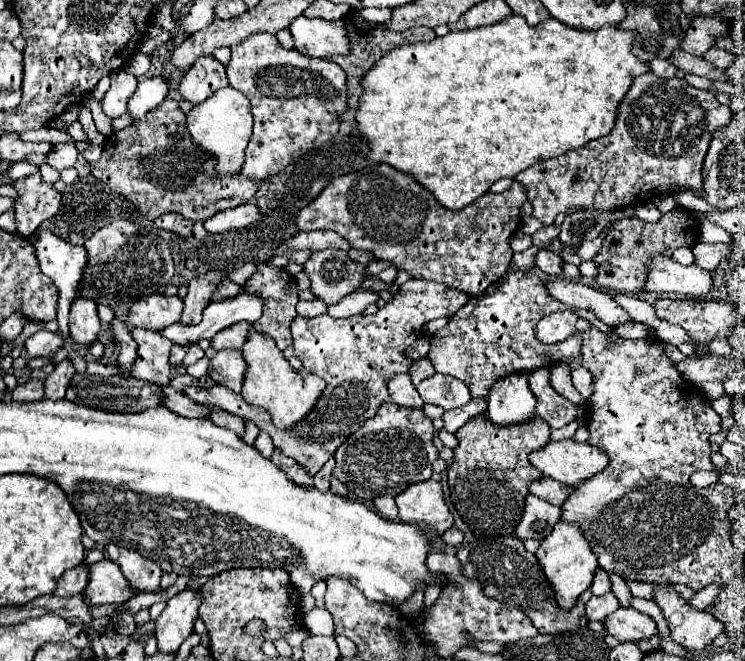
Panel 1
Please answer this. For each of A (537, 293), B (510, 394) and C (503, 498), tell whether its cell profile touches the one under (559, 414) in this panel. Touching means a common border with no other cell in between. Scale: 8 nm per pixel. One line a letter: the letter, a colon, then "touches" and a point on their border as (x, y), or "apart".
A: touches (539, 368)
B: touches (532, 393)
C: touches (544, 420)

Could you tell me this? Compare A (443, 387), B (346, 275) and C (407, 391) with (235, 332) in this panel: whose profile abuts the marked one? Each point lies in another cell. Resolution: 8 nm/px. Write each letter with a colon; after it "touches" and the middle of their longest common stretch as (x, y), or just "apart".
A: apart
B: apart
C: apart

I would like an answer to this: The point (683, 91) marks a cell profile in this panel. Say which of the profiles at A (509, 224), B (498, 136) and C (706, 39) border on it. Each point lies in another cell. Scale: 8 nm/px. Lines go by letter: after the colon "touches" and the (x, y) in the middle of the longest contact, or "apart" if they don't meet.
A: touches (523, 187)
B: touches (592, 139)
C: apart

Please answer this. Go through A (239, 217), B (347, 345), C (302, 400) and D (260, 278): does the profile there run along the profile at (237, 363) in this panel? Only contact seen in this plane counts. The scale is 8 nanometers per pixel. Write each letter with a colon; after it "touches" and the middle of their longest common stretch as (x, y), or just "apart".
A: apart
B: touches (228, 387)
C: touches (245, 370)
D: apart

